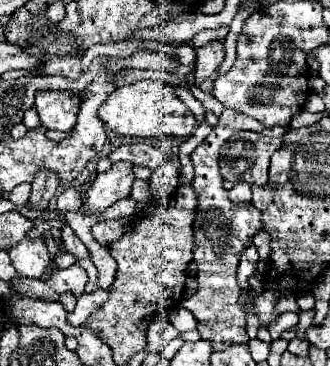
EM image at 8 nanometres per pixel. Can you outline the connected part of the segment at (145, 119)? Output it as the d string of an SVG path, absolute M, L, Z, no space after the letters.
M145 79L135 81L131 85L123 85L115 89L105 105L101 107L99 117L105 121L105 125L117 133L117 135L131 135L131 137L187 137L191 129L195 127L197 119L195 115L183 105L181 99L177 99L173 87L169 83Z

